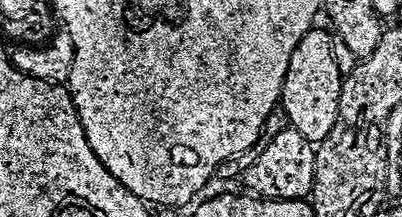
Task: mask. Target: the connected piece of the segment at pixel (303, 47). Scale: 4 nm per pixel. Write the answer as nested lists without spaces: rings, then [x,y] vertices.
[[[313,26],[297,42],[285,70],[281,107],[287,115],[287,123],[296,128],[306,140],[318,142],[324,140],[333,130],[333,122],[339,109],[339,91],[343,85],[337,62],[333,62],[332,33],[326,27]]]

